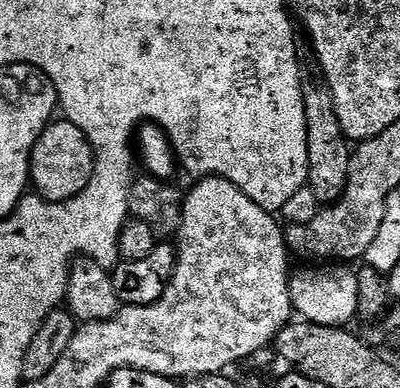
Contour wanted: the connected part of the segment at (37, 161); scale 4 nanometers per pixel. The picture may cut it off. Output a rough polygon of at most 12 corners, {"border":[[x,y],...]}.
{"border":[[56,119],[32,152],[30,185],[45,202],[88,186],[86,135]]}

